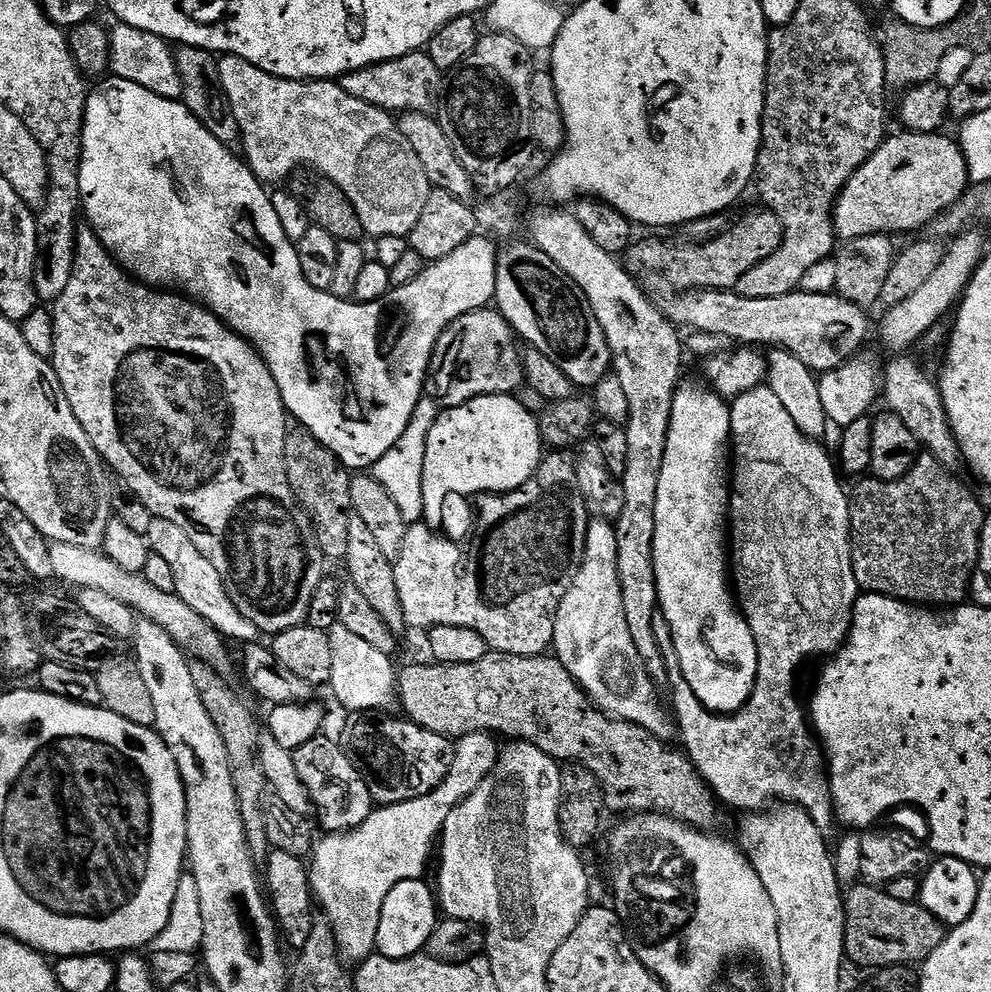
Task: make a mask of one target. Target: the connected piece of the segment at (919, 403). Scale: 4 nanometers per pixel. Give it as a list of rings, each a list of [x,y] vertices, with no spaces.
[[[896,354],[891,357],[893,360],[882,368],[882,400],[902,422],[914,438],[918,438],[921,449],[927,455],[934,457],[938,463],[945,468],[952,470],[961,463],[962,457],[960,447],[956,441],[956,435],[952,433],[952,427],[946,414],[946,406],[942,402],[940,385],[935,379],[932,380],[908,357],[908,354]]]

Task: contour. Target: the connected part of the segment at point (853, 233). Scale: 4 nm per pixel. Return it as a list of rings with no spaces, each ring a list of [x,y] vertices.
[[[900,130],[897,136],[889,135],[874,150],[874,154],[846,182],[832,210],[832,220],[836,224],[836,234],[841,241],[857,240],[863,236],[881,234],[907,234],[927,229],[928,224],[938,214],[942,214],[970,187],[968,167],[964,151],[959,143],[945,134],[930,132],[909,132]]]

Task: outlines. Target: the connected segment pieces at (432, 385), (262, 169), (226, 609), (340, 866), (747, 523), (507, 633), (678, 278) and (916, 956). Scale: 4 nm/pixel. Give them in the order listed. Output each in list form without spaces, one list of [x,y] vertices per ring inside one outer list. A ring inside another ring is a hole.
[[[495,307],[458,318],[442,333],[428,366],[426,392],[441,409],[462,406],[479,396],[506,396],[525,387],[518,337]]]
[[[221,55],[219,57],[218,78],[220,79],[220,89],[224,91],[224,97],[228,100],[228,105],[234,110],[234,118],[238,118],[240,144],[242,149],[244,148],[244,152],[242,151],[243,159],[246,161],[248,169],[261,182],[272,186],[276,184],[274,183],[275,180],[287,181],[293,172],[307,166],[309,169],[322,173],[326,178],[330,178],[346,194],[346,198],[350,198],[354,210],[358,210],[358,218],[362,218],[362,226],[369,237],[403,236],[407,238],[411,234],[423,208],[426,207],[426,198],[430,198],[434,189],[430,178],[426,174],[426,166],[422,166],[418,154],[414,154],[414,150],[410,147],[410,142],[406,142],[406,138],[402,138],[397,121],[389,113],[384,112],[381,108],[370,106],[370,102],[358,102],[358,98],[346,94],[346,90],[342,90],[342,86],[338,82],[278,78],[274,74],[266,74],[266,70],[258,70],[258,66],[246,62],[246,58],[238,58],[237,56]]]
[[[154,518],[150,522],[147,537],[152,552],[170,565],[174,573],[175,594],[182,598],[182,602],[186,602],[186,606],[190,606],[190,610],[202,614],[202,618],[206,618],[206,622],[210,622],[210,626],[214,626],[217,632],[229,641],[232,639],[240,640],[239,642],[256,642],[261,639],[262,633],[258,626],[254,626],[254,622],[250,622],[250,618],[246,618],[242,610],[234,606],[228,593],[229,587],[224,583],[222,574],[214,570],[214,562],[210,562],[210,558],[206,558],[206,554],[202,554],[202,550],[198,550],[194,542],[190,542],[190,534],[186,534],[186,530],[174,526],[174,522]]]
[[[475,732],[459,737],[455,741],[456,753],[450,766],[450,774],[430,794],[422,794],[422,798],[414,798],[410,802],[398,802],[387,806],[377,807],[362,822],[362,826],[353,828],[350,832],[334,832],[321,835],[313,847],[310,857],[308,877],[312,883],[312,895],[315,903],[324,907],[323,919],[332,928],[336,944],[340,947],[341,957],[345,961],[363,962],[376,952],[378,938],[378,922],[382,916],[382,902],[386,902],[386,894],[398,886],[403,880],[419,880],[425,874],[424,867],[428,864],[428,855],[433,855],[434,845],[443,833],[446,818],[459,806],[496,768],[498,759],[498,744],[487,732]]]
[[[761,386],[744,392],[731,401],[732,409],[732,438],[730,441],[730,568],[734,573],[734,596],[738,601],[738,607],[744,613],[744,620],[750,626],[750,630],[756,639],[758,646],[758,674],[756,675],[756,685],[752,691],[752,697],[734,713],[717,714],[709,712],[702,706],[702,702],[696,700],[694,690],[690,690],[690,682],[680,669],[678,654],[674,650],[674,642],[670,638],[661,638],[658,642],[658,650],[666,662],[668,678],[667,687],[672,687],[671,711],[674,713],[675,721],[678,723],[678,734],[684,742],[683,751],[705,784],[712,789],[716,798],[724,805],[730,804],[734,808],[748,808],[744,810],[756,810],[767,805],[768,799],[772,802],[783,802],[794,804],[798,808],[804,808],[810,814],[810,818],[821,830],[828,830],[834,824],[834,808],[830,803],[830,792],[826,787],[826,760],[822,755],[821,745],[810,727],[809,717],[806,715],[806,708],[800,705],[800,700],[796,697],[796,675],[800,672],[800,667],[807,662],[811,656],[831,657],[844,647],[848,632],[852,629],[852,607],[856,604],[856,597],[861,595],[858,582],[854,578],[854,566],[852,565],[852,523],[850,522],[850,506],[848,505],[850,496],[840,485],[841,473],[834,463],[833,457],[824,447],[820,440],[812,440],[802,430],[798,430],[794,418],[782,406],[782,402],[774,395],[774,390],[766,386]]]
[[[564,450],[549,451],[536,467],[535,474],[521,488],[517,488],[515,492],[485,494],[479,497],[477,504],[480,505],[476,508],[474,531],[470,536],[472,545],[468,549],[460,548],[456,553],[452,553],[454,544],[451,539],[443,538],[444,540],[436,540],[433,544],[428,544],[434,536],[433,529],[423,523],[409,527],[402,550],[394,561],[394,582],[398,586],[398,598],[402,602],[404,623],[409,629],[421,628],[421,630],[436,628],[437,626],[466,626],[466,630],[474,630],[478,634],[482,634],[482,638],[487,642],[491,651],[518,654],[519,656],[543,656],[552,648],[554,622],[558,614],[558,606],[562,606],[562,598],[566,598],[566,590],[570,590],[570,586],[576,577],[576,569],[580,567],[580,560],[584,556],[584,543],[586,542],[586,530],[590,517],[586,510],[586,502],[582,498],[582,490],[578,490],[575,459]]]
[[[767,210],[748,212],[741,220],[727,225],[714,238],[699,242],[675,244],[672,240],[637,239],[622,257],[622,263],[633,276],[656,275],[665,280],[669,289],[677,292],[710,292],[713,290],[735,289],[738,278],[746,274],[758,262],[766,262],[778,246],[782,246],[784,227],[778,214]]]
[[[863,882],[847,889],[844,896],[844,954],[860,968],[879,970],[891,964],[919,965],[942,946],[946,925],[920,903],[897,902],[887,890]]]

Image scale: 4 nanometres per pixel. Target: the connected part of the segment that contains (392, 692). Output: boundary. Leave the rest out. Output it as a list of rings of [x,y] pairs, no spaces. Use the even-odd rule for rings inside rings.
[[[339,622],[333,626],[328,637],[334,665],[330,691],[336,695],[337,702],[349,708],[352,714],[395,709],[398,704],[398,668],[392,665],[393,657],[382,654],[382,650],[366,642],[366,638],[358,638],[358,634],[346,630],[346,626]]]

